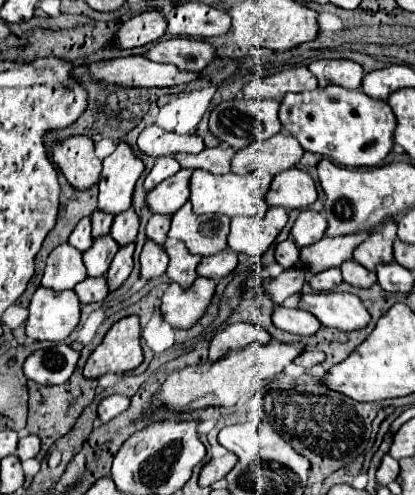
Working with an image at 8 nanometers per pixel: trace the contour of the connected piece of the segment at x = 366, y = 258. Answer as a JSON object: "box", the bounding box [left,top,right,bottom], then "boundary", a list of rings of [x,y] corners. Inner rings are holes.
{"box":[353,231,393,271],"boundary":[[[375,231],[353,251],[353,259],[369,271],[375,271],[379,263],[393,263],[393,241],[387,241],[381,231]]]}

